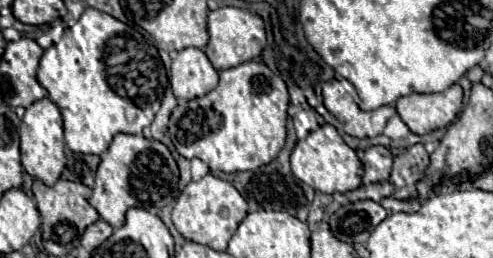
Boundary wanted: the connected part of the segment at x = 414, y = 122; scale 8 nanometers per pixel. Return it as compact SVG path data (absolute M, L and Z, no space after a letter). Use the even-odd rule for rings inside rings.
M456 83L444 93L420 95L412 93L396 101L400 119L416 135L448 127L462 109L462 87Z

